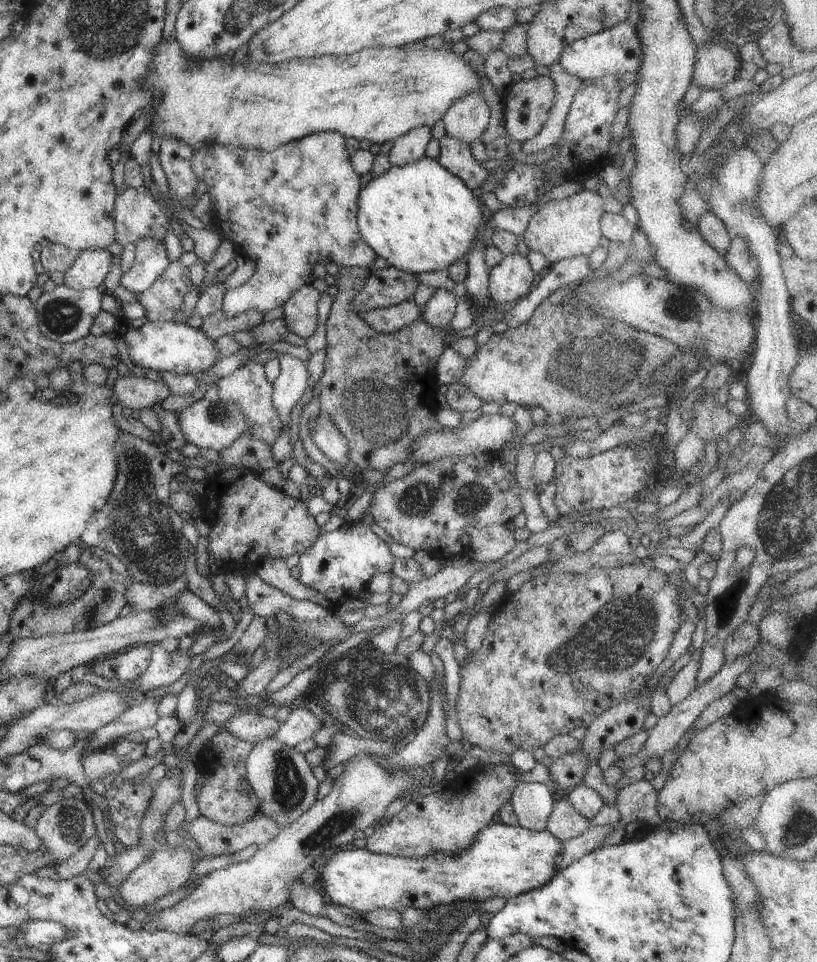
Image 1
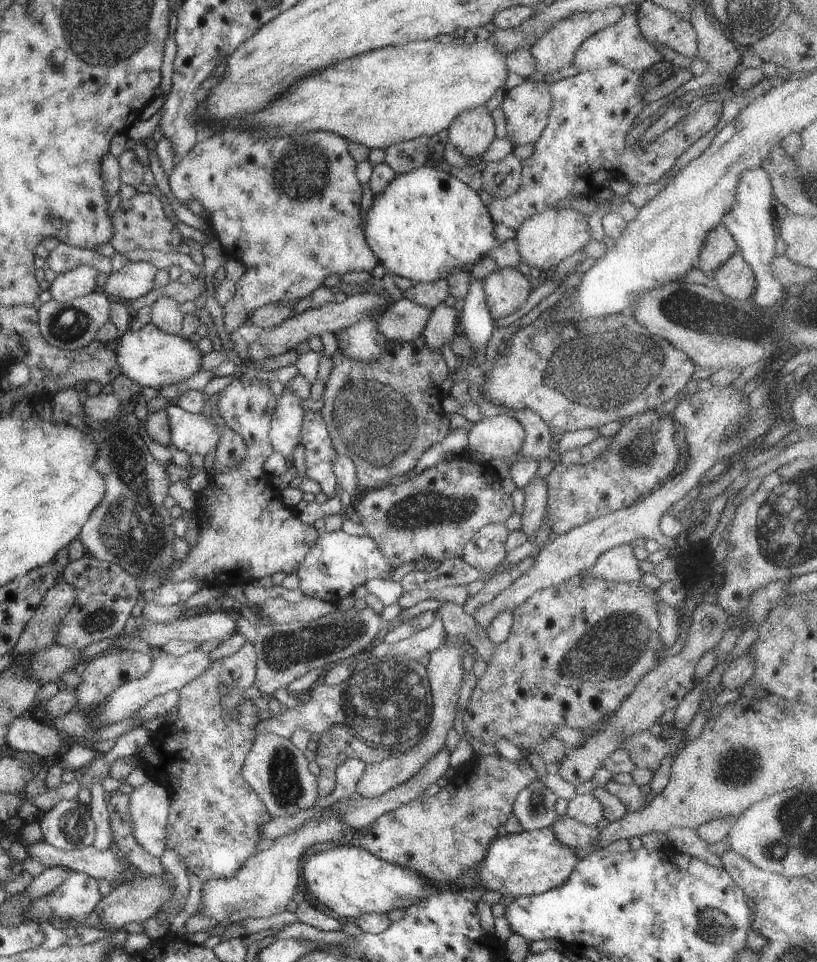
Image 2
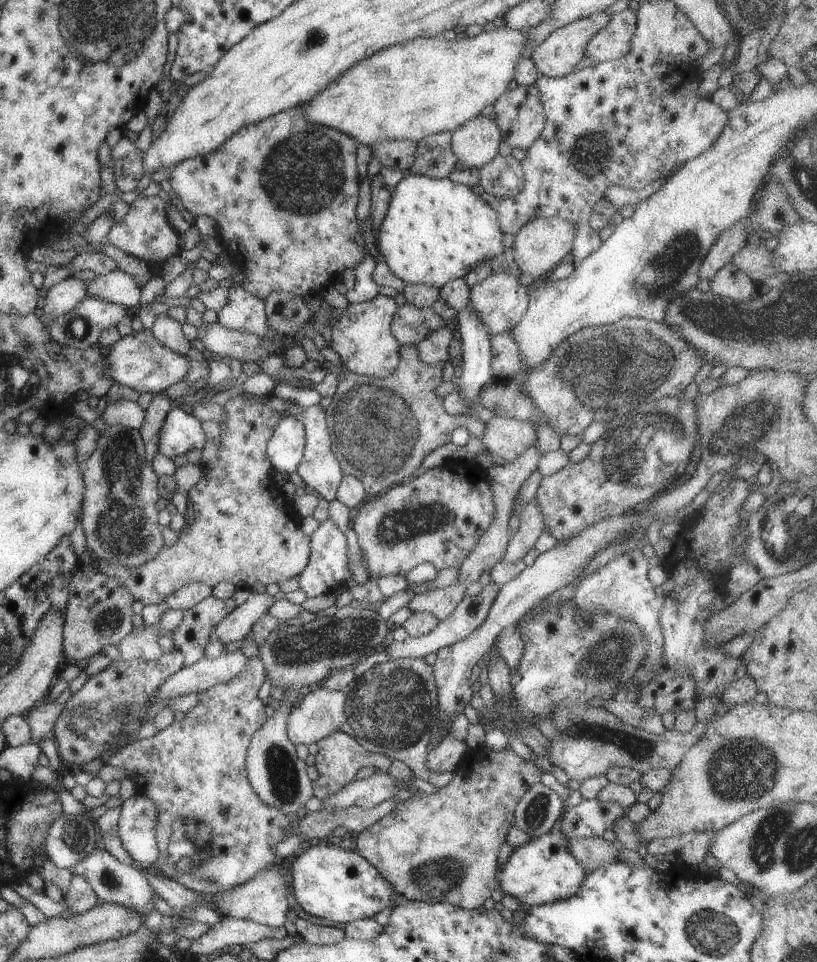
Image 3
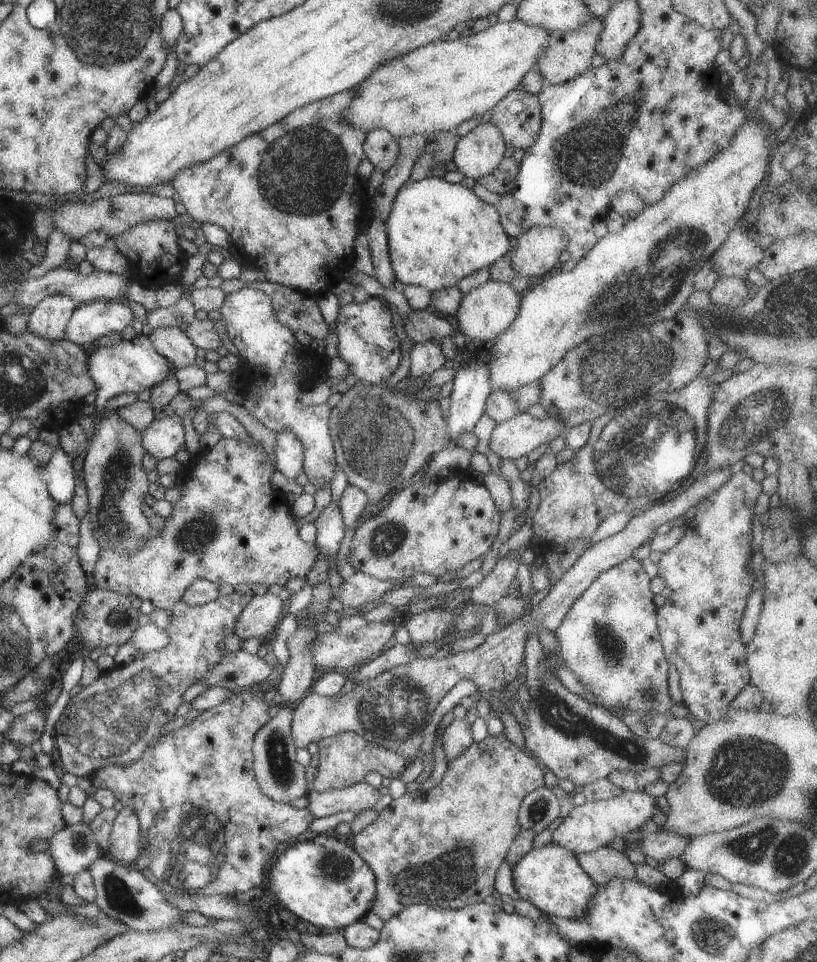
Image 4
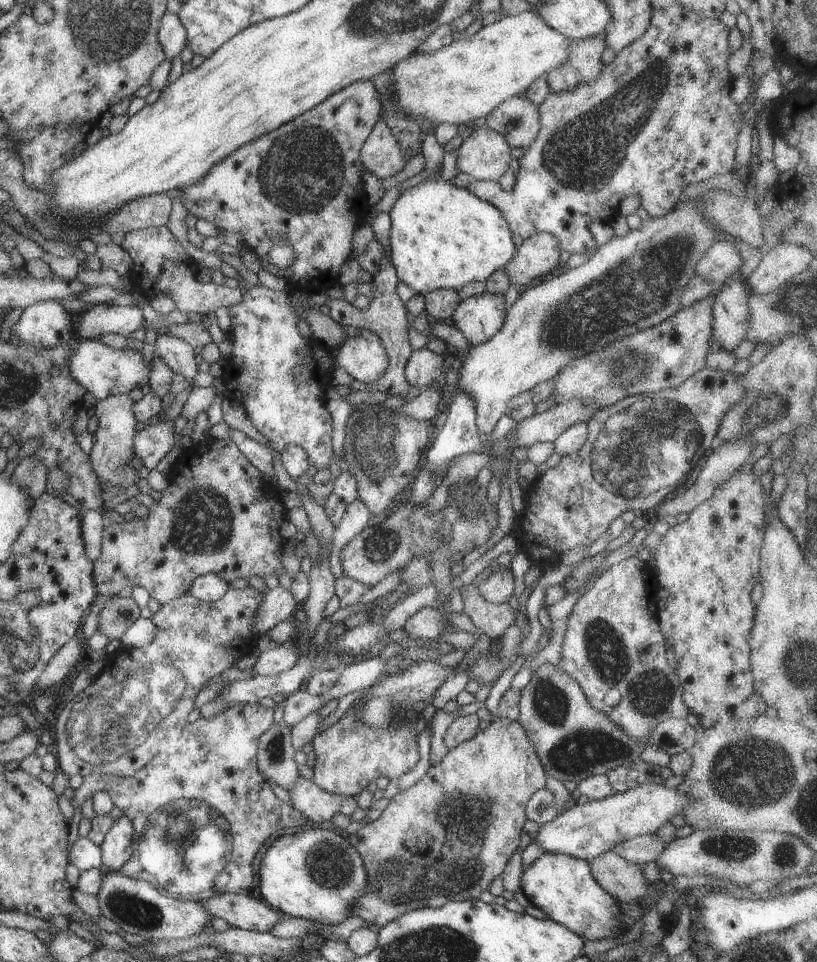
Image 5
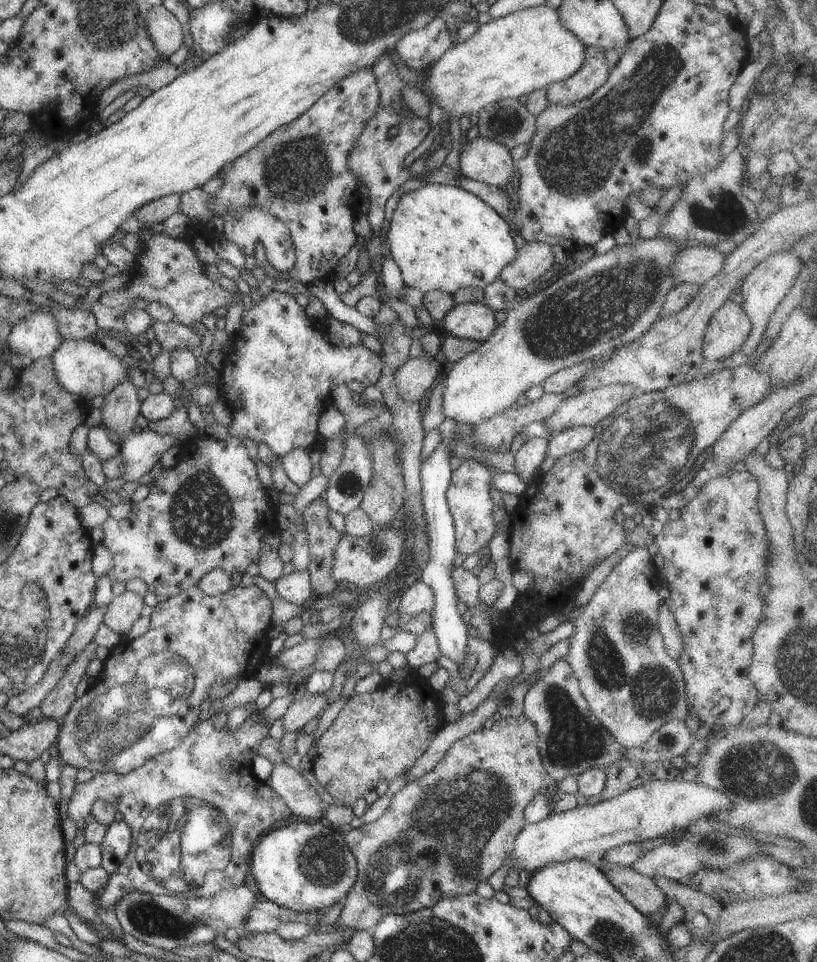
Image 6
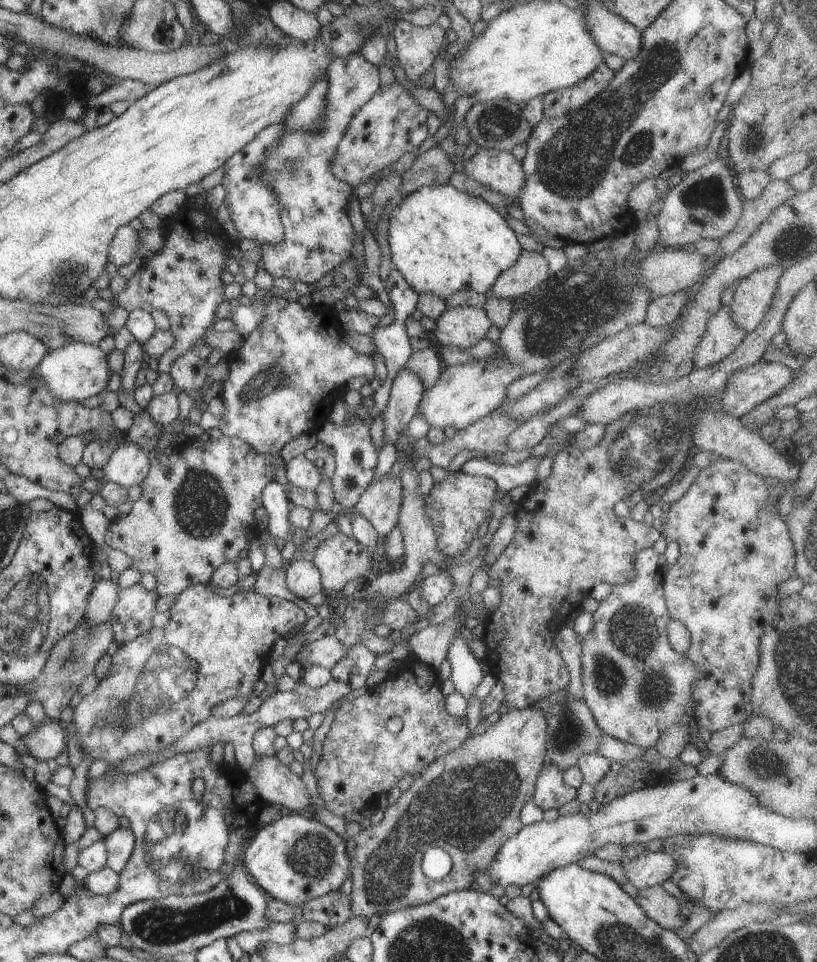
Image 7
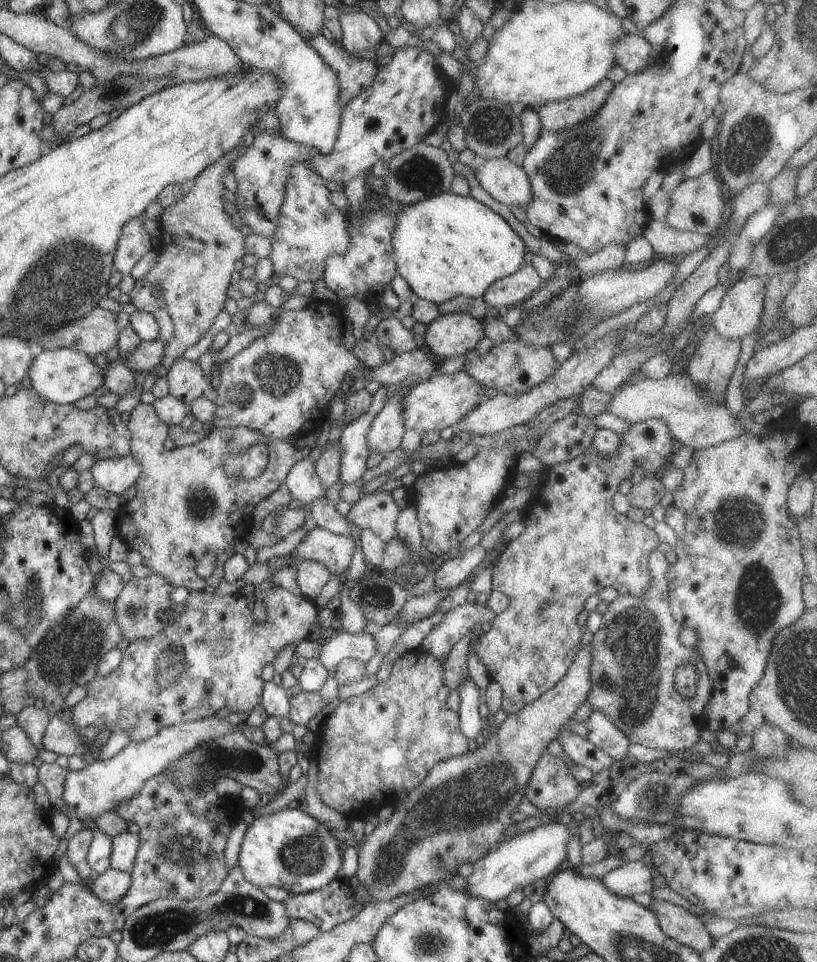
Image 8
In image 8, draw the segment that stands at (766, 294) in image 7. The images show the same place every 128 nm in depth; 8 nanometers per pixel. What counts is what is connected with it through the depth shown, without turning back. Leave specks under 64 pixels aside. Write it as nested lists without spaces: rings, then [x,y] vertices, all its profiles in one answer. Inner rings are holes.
[[[740,276],[727,289],[719,308],[710,314],[712,327],[727,339],[742,339],[761,324],[767,278]]]

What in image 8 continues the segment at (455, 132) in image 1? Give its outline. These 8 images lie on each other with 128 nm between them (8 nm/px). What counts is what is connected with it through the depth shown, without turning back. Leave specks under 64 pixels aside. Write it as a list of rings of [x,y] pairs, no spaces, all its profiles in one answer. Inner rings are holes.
[[[508,157],[483,160],[478,165],[475,177],[482,188],[498,202],[508,207],[527,208],[532,200],[531,182],[523,167],[517,166]]]

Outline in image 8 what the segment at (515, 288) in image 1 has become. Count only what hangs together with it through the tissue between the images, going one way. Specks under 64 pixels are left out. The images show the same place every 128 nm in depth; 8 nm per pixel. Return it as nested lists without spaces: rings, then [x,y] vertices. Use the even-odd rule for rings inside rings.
[[[468,313],[440,314],[429,325],[425,332],[424,344],[440,358],[448,359],[474,350],[478,341],[485,336],[484,320],[478,320]]]

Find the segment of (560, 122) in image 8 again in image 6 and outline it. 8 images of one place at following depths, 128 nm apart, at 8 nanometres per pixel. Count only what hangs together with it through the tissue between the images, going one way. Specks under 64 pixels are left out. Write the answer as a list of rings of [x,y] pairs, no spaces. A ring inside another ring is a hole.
[[[597,46],[585,48],[582,66],[568,78],[550,83],[547,87],[549,105],[577,103],[590,96],[608,78],[609,69],[604,57],[605,50]]]

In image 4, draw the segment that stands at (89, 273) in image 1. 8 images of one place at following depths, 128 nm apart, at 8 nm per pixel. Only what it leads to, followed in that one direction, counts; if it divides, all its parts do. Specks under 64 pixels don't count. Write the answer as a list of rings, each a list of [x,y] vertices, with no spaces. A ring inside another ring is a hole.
[[[55,294],[44,297],[29,314],[27,328],[51,341],[66,339],[66,323],[79,305],[68,295]]]

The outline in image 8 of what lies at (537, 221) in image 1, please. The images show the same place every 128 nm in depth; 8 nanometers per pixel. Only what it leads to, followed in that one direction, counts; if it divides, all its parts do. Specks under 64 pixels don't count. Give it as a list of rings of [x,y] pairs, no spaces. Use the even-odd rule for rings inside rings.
[[[523,263],[516,272],[495,280],[482,298],[492,313],[503,313],[529,299],[543,281],[532,263]]]

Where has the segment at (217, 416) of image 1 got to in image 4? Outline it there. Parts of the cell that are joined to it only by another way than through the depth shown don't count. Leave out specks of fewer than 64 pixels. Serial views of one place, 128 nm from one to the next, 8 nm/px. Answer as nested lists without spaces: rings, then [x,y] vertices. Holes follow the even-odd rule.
[[[173,414],[154,419],[142,432],[142,438],[146,454],[154,456],[157,461],[174,456],[185,444],[182,417]]]

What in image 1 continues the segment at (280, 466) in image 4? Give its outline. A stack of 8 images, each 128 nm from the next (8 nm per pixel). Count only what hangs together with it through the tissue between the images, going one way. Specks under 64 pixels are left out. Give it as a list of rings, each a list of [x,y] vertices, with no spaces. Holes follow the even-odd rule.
[[[279,353],[278,359],[280,371],[273,382],[272,400],[283,428],[287,428],[284,424],[290,428],[290,413],[308,386],[309,374],[306,363],[289,353]]]

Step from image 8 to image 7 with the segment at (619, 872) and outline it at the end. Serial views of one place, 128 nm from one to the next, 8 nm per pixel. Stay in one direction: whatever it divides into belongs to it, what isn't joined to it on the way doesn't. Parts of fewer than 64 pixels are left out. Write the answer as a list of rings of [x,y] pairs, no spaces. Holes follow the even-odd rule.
[[[666,851],[646,852],[623,864],[626,876],[636,888],[660,885],[676,872],[677,860]]]

